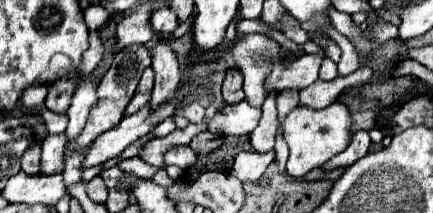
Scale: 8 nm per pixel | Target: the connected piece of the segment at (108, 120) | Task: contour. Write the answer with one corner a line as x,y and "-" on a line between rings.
143,44
127,46
127,48
123,48
121,52
115,54
115,58
111,62
111,68
105,72
103,80
99,82
99,88
97,88
99,90
97,92
99,100
93,106
93,110
89,112
89,120
87,120
81,136
75,142
71,142
71,150
87,148
93,142
93,138
97,138
97,134
103,134
105,130
109,130
109,128
113,128
113,126
117,126
121,122
123,112
125,112
127,104
131,102
133,92
135,92
135,88
139,84
139,78
141,78
143,70
149,68
149,66
151,66
151,54
149,54
149,50

